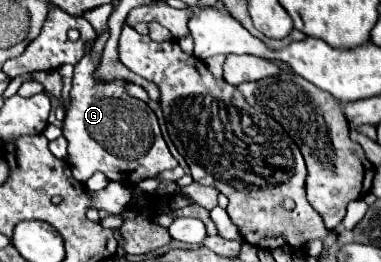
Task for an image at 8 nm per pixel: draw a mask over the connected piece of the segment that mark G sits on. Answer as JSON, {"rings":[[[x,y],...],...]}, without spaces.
{"rings":[[[92,41],[86,45],[86,55],[74,67],[70,105],[62,125],[62,135],[68,141],[68,165],[74,179],[86,183],[96,171],[100,171],[108,181],[138,185],[144,179],[156,177],[164,169],[174,169],[178,161],[170,155],[168,145],[162,139],[154,111],[136,97],[126,95],[124,81],[122,85],[96,81],[94,72],[100,61],[92,57]]]}

